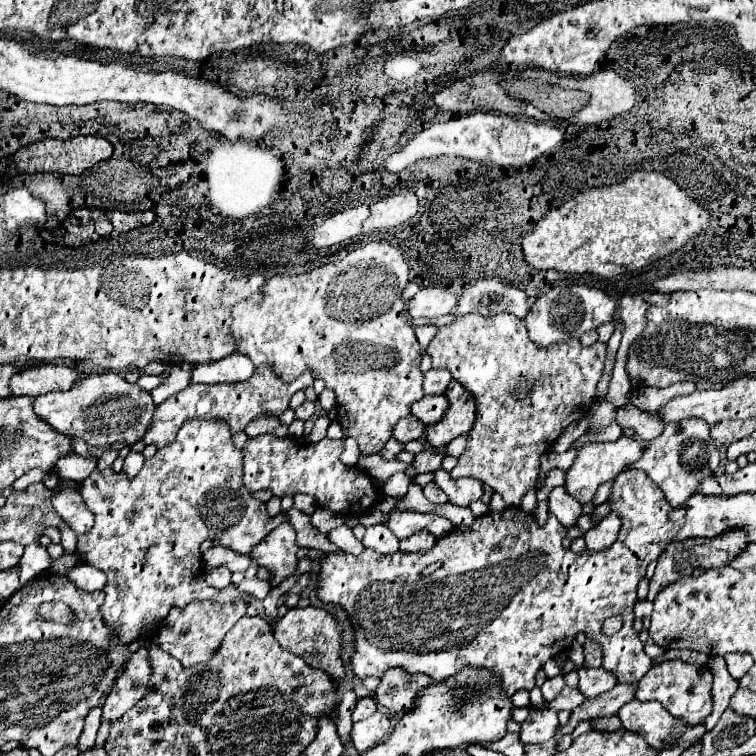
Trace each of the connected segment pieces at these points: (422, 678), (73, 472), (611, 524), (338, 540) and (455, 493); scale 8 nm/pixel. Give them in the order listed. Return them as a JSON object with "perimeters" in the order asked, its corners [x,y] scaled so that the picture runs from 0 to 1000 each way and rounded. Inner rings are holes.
{"perimeters":[[[[517,885],[504,896],[496,922],[517,940],[538,940],[554,911],[570,906],[573,898],[557,890],[538,890],[533,885]]],[[[94,599],[94,602],[86,602],[75,610],[73,626],[78,631],[89,631],[89,634],[97,634],[97,636],[110,636],[126,620],[126,615],[128,615],[128,604],[110,607],[110,604]]],[[[806,679],[787,700],[779,700],[776,705],[771,705],[776,726],[795,729],[795,726],[803,726],[806,721],[811,721],[811,716],[816,713],[819,697],[821,697],[819,681],[816,679]]],[[[451,694],[448,700],[440,700],[435,702],[435,713],[456,731],[467,731],[467,734],[475,734],[483,729],[483,721],[478,716],[470,713],[467,702],[459,697],[459,694]]],[[[578,620],[575,623],[575,639],[581,647],[591,652],[599,668],[607,671],[620,671],[620,665],[634,663],[639,657],[639,639],[628,634],[604,634],[599,636],[591,623]]]]}

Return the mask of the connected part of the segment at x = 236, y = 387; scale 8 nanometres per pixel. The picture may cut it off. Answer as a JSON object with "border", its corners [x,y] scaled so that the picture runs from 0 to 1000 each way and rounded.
{"border":[[[353,483],[337,485],[332,501],[319,504],[319,507],[287,507],[287,509],[253,507],[250,512],[245,512],[242,517],[226,522],[221,530],[216,530],[213,536],[205,538],[205,546],[202,546],[202,554],[200,554],[200,567],[194,567],[194,573],[189,575],[189,583],[192,583],[192,589],[205,589],[208,594],[218,591],[226,583],[231,583],[234,570],[239,567],[239,562],[247,554],[287,554],[287,557],[298,557],[303,562],[306,573],[316,573],[335,554],[369,552],[372,546],[377,546],[382,541],[385,525],[396,515],[406,515],[411,507],[414,507],[414,496],[411,493],[401,493],[388,507],[374,507],[372,501],[366,501],[361,496],[361,491]]]}

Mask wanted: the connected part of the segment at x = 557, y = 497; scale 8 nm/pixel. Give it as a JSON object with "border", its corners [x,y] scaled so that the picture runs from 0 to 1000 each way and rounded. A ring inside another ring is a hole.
{"border":[[[734,644],[726,652],[726,679],[734,681],[742,694],[758,697],[769,681],[769,668],[753,657],[747,644]]]}

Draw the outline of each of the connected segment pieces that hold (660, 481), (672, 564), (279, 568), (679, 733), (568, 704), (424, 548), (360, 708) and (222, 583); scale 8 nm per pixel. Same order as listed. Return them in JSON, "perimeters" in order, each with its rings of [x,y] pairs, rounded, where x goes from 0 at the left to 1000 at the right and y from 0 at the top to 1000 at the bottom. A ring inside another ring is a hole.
{"perimeters":[[[[909,554],[901,560],[882,560],[880,570],[853,589],[851,604],[832,618],[853,623],[874,644],[882,665],[890,673],[898,673],[922,652],[927,636],[946,628],[951,618],[951,594],[948,589],[940,589],[938,562],[930,554]]],[[[964,700],[962,705],[954,705],[951,710],[943,710],[943,713],[925,710],[925,713],[909,713],[909,716],[898,716],[893,721],[882,721],[882,726],[869,739],[869,750],[866,750],[866,761],[858,771],[856,792],[866,795],[872,782],[877,782],[882,774],[890,774],[890,769],[898,769],[903,763],[914,763],[917,755],[925,750],[930,750],[935,755],[935,753],[964,747],[972,739],[972,734],[983,731],[988,718],[991,716],[988,716],[988,708],[983,705],[983,700]]],[[[382,692],[369,694],[356,705],[337,726],[335,731],[340,734],[340,745],[351,753],[358,755],[356,771],[358,776],[374,771],[393,755],[393,705]]],[[[837,925],[819,938],[819,951],[829,967],[837,967],[845,975],[851,975],[864,991],[893,991],[893,988],[903,988],[903,985],[925,985],[935,970],[933,956],[909,959],[906,954],[898,954],[898,948],[890,948],[888,943],[882,943],[882,938],[877,938],[877,933],[872,927],[848,930],[848,927]]],[[[747,909],[747,911],[742,914],[742,919],[739,919],[734,927],[726,930],[726,935],[734,938],[734,940],[745,940],[745,938],[758,940],[758,938],[761,938],[763,933],[769,933],[771,927],[774,927],[774,922],[771,922],[771,917],[766,917],[766,911]]],[[[554,702],[530,716],[533,731],[565,731],[575,721],[575,710],[567,702]]],[[[478,922],[470,933],[470,940],[467,940],[467,954],[480,954],[485,951],[488,946],[493,946],[499,938],[499,930],[493,922]]],[[[284,753],[282,758],[274,758],[274,771],[279,776],[300,776],[306,771],[306,755],[303,753]]]]}

